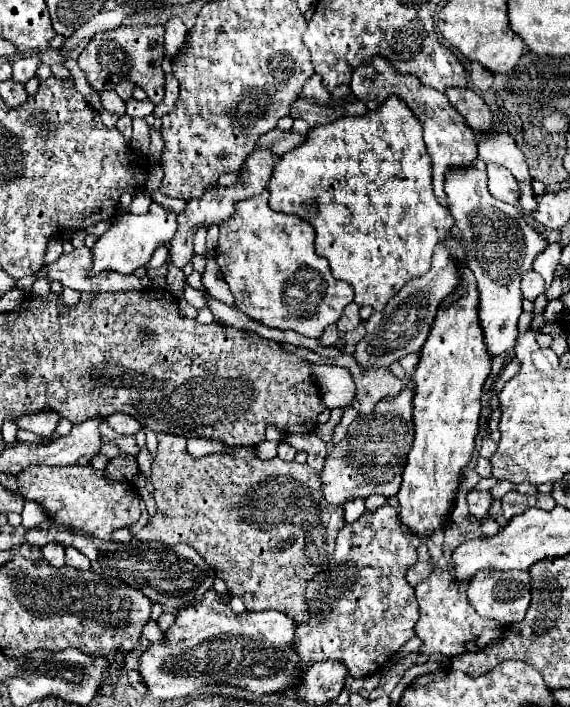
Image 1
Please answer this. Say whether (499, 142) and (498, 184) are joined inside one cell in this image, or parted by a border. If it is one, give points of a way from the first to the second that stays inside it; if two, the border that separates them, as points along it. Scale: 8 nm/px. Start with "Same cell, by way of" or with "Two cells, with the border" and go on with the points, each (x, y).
Two cells, with the border (485, 165), (487, 163), (494, 163), (507, 167), (511, 171), (520, 187), (519, 206)

